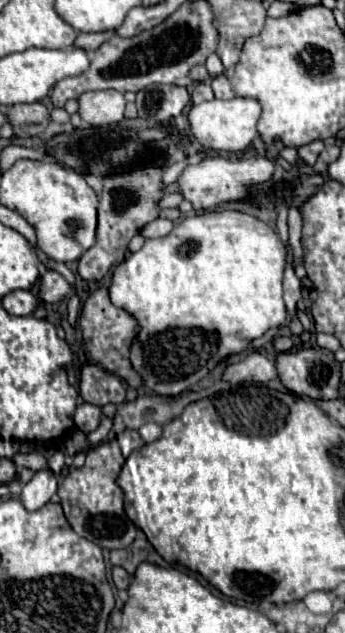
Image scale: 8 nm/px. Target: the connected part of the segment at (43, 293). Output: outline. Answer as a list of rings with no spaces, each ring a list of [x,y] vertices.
[[[47,270],[41,276],[41,284],[39,284],[39,308],[33,312],[35,318],[43,318],[45,316],[45,308],[41,304],[55,304],[59,300],[63,300],[69,294],[71,286],[67,284],[67,280],[57,274],[55,270]]]

